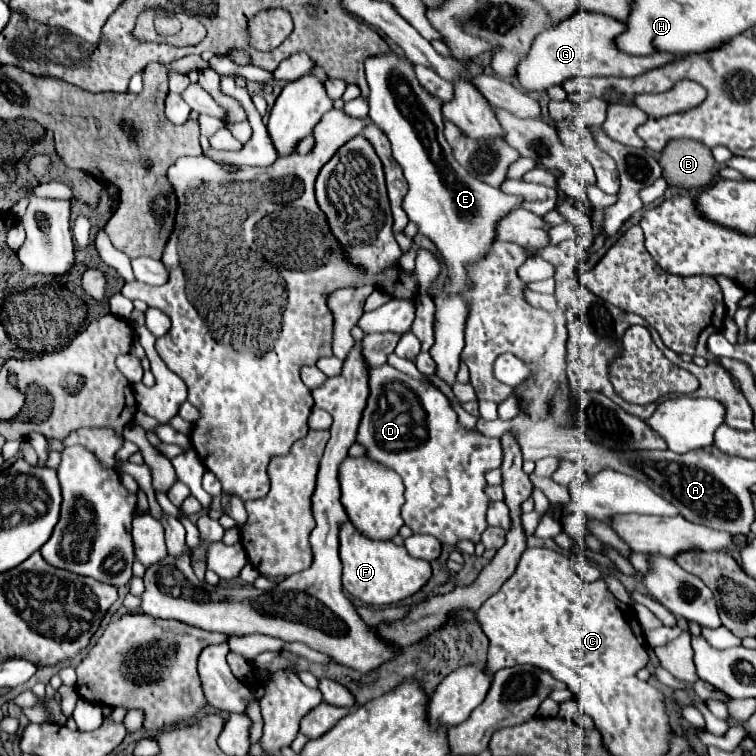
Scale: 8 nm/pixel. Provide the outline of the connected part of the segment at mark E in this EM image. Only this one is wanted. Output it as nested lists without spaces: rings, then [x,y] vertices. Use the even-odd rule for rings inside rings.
[[[388,50],[386,54],[366,58],[366,78],[370,88],[370,118],[390,138],[394,158],[408,180],[408,194],[402,208],[408,220],[418,226],[418,234],[426,236],[438,248],[448,268],[448,282],[440,288],[440,296],[434,298],[436,342],[430,348],[430,356],[438,364],[436,376],[452,386],[464,348],[464,324],[468,316],[468,300],[464,294],[472,288],[468,266],[490,254],[498,222],[520,208],[522,198],[504,194],[500,188],[464,172],[444,138],[442,100],[420,86],[414,64],[406,56]],[[480,240],[486,240],[484,252],[480,252]]]

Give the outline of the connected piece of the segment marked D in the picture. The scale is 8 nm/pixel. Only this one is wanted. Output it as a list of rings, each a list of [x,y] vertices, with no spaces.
[[[390,364],[372,368],[370,398],[358,428],[358,444],[366,448],[366,458],[394,470],[402,478],[406,502],[402,504],[400,514],[414,534],[432,534],[442,544],[456,544],[456,540],[464,538],[480,542],[480,534],[488,528],[486,510],[490,502],[484,476],[488,470],[500,468],[504,452],[498,438],[488,438],[476,430],[462,428],[448,398],[440,390],[398,372]]]

